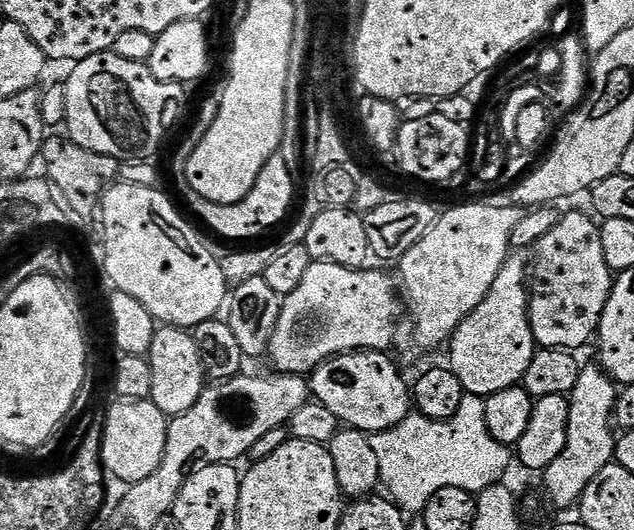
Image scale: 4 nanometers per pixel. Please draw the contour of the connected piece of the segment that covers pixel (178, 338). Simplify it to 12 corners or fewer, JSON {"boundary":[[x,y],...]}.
{"boundary":[[158,328],[151,399],[172,419],[207,388],[192,332]]}

